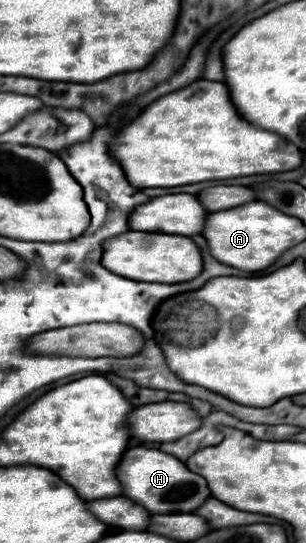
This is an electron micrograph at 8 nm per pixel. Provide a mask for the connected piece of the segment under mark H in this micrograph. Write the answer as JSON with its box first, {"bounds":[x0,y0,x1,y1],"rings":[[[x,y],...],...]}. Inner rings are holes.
{"bounds":[115,445,211,515],"rings":[[[133,445],[121,455],[115,475],[123,487],[123,495],[131,497],[131,501],[143,505],[153,515],[191,513],[211,495],[207,489],[207,481],[197,473],[191,473],[185,467],[185,463],[181,463],[177,457],[171,457],[169,453],[143,445]]]}

